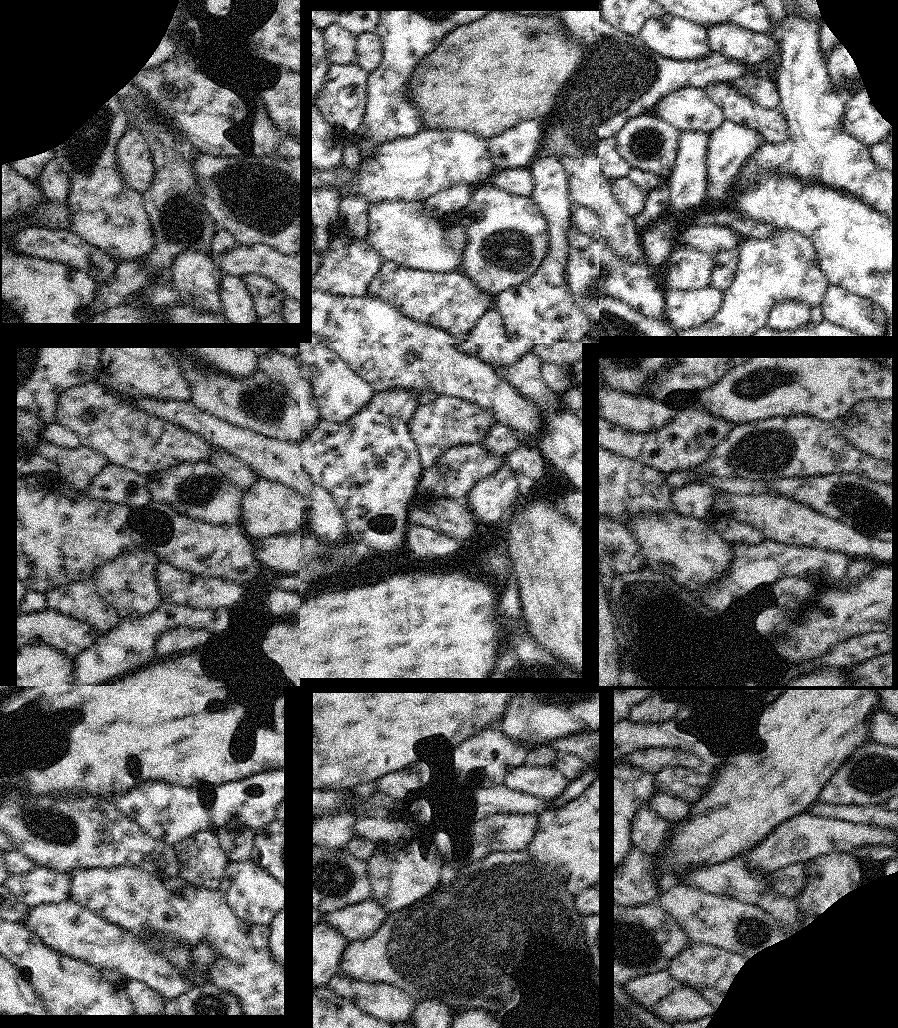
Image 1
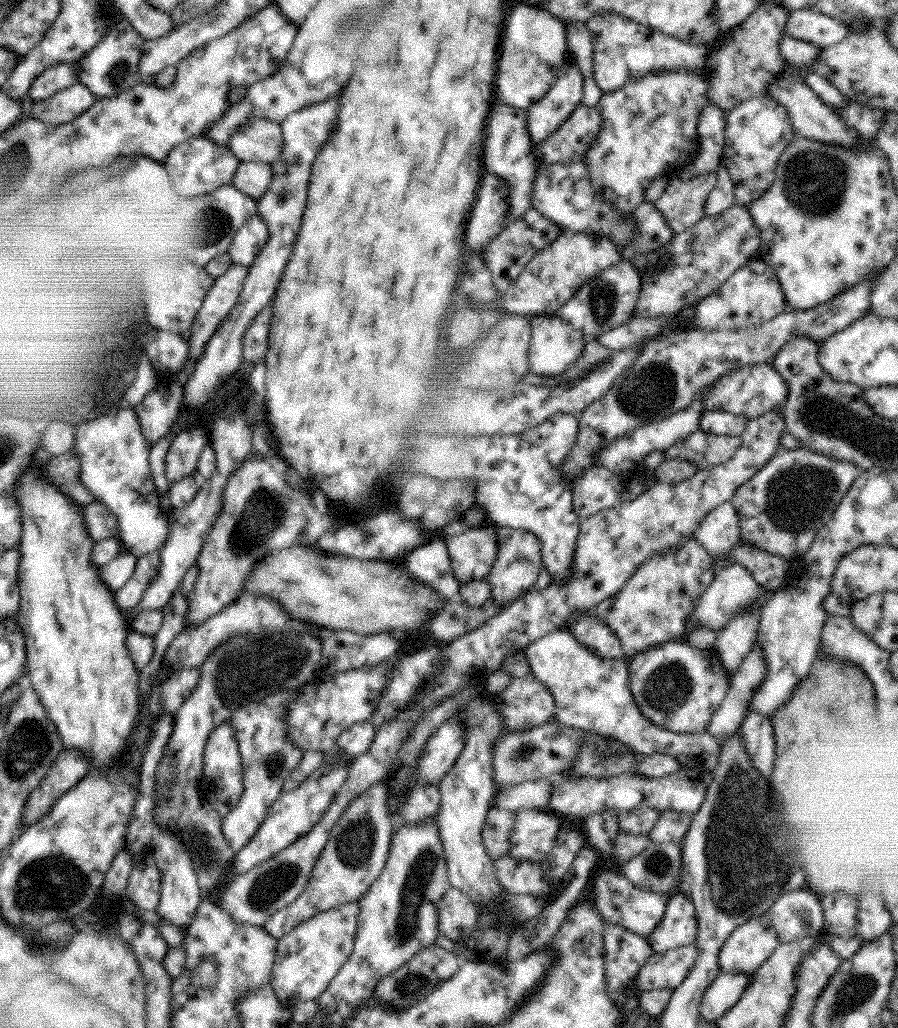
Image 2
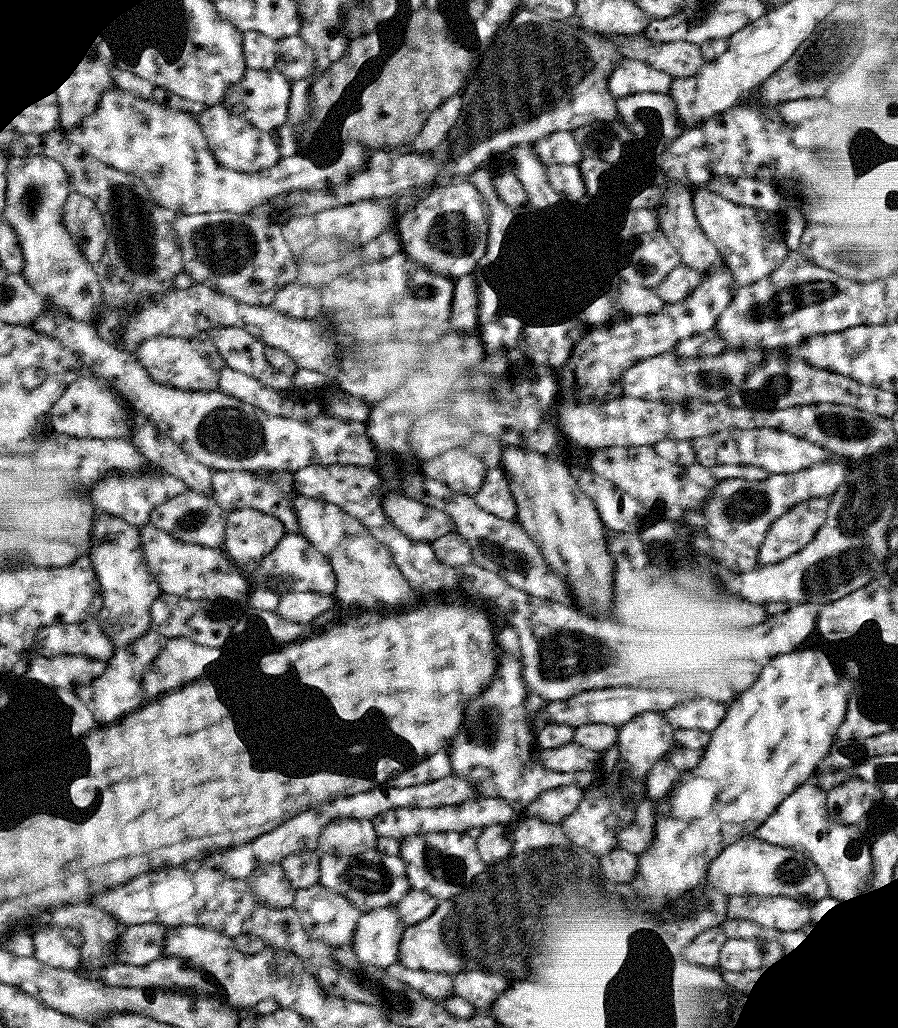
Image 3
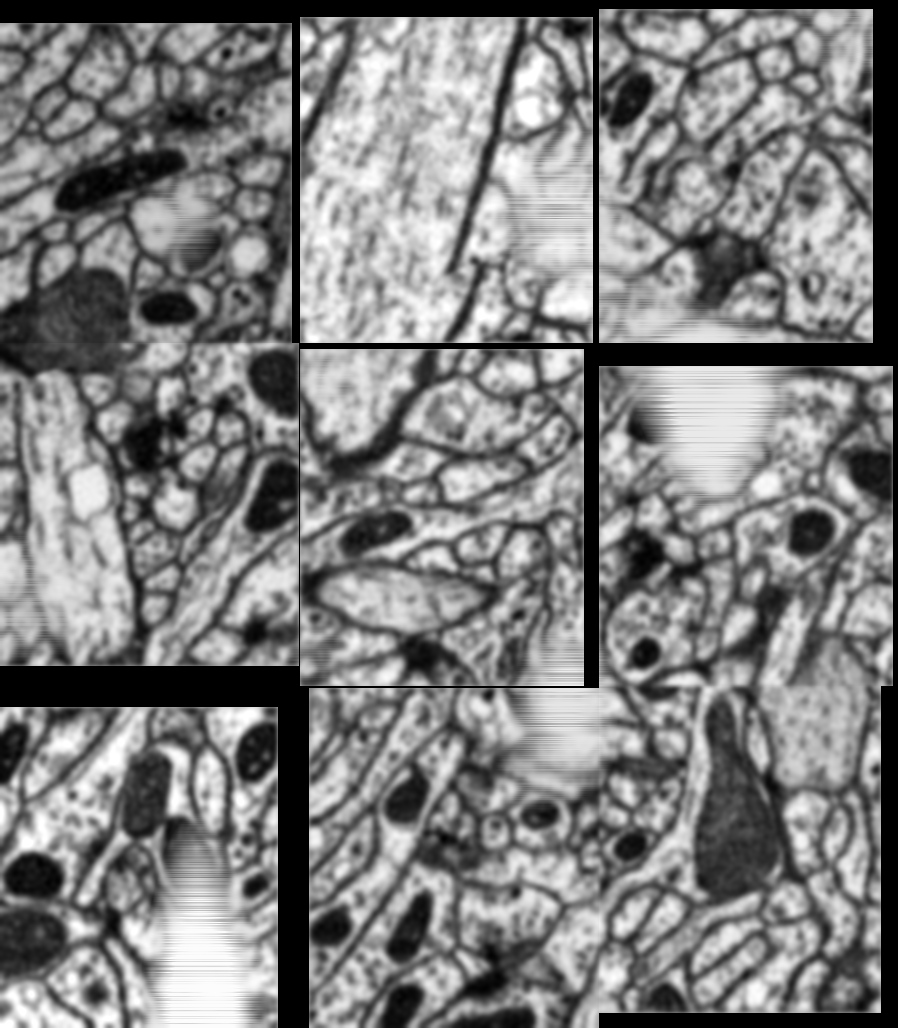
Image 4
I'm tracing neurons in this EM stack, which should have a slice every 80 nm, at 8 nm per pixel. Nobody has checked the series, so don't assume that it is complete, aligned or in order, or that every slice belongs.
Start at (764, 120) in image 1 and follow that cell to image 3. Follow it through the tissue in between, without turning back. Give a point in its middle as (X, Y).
(682, 59)

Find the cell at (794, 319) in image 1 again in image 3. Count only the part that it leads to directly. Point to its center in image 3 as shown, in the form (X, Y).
(753, 247)

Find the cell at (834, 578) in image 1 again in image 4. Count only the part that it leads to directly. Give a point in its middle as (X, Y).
(259, 729)

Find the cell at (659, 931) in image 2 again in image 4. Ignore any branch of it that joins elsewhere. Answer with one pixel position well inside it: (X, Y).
(671, 910)

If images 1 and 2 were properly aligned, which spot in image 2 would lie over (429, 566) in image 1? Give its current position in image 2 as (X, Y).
(399, 483)

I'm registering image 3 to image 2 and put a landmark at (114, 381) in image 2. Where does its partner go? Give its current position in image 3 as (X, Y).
(548, 860)

